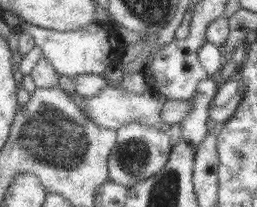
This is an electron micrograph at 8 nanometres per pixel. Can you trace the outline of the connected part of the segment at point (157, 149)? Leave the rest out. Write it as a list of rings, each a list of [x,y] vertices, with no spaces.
[[[130,122],[118,130],[118,142],[108,159],[110,181],[130,188],[162,172],[171,157],[173,149],[170,133],[161,131],[158,126],[148,126],[140,122]]]

